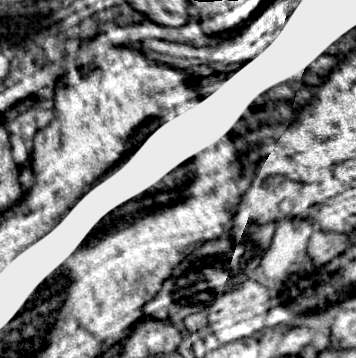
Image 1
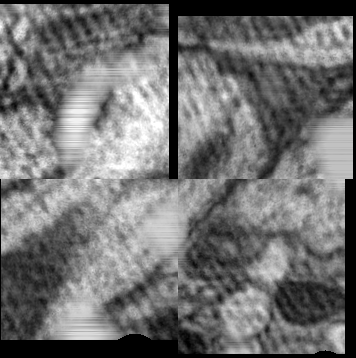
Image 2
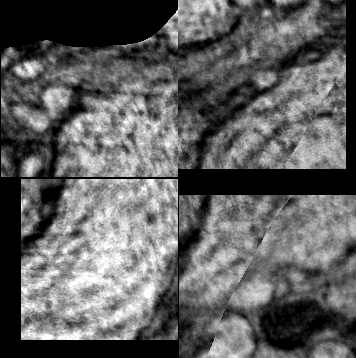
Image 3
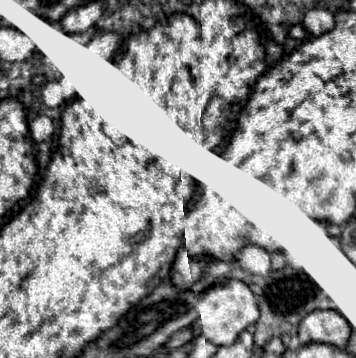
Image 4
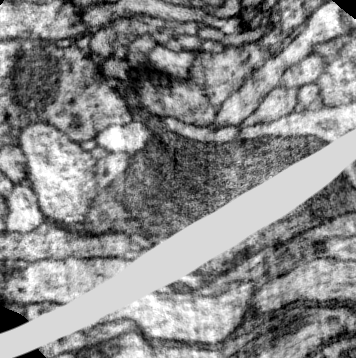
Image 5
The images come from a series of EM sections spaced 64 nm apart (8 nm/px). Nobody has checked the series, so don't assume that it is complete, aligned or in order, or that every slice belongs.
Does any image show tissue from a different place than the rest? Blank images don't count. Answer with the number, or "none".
5

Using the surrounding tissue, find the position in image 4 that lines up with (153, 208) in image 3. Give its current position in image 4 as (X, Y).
(150, 210)

